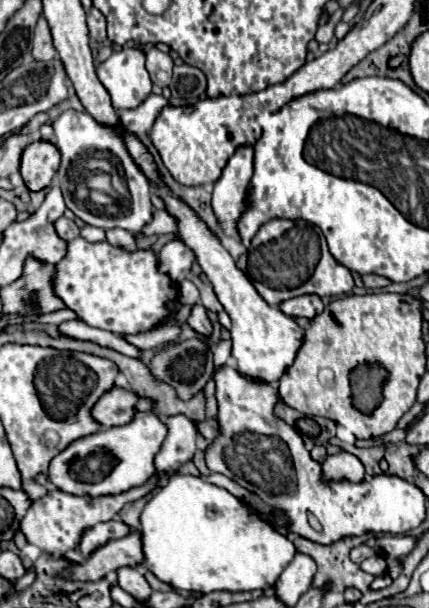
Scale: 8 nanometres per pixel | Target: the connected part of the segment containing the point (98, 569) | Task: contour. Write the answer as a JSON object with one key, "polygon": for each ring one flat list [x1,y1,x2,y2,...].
{"polygon":[[130,531,126,537,106,543,96,549,84,563,64,569,62,577,72,577,76,581,98,581,110,571,120,567,140,567,144,563,144,551,140,545,140,533]]}

